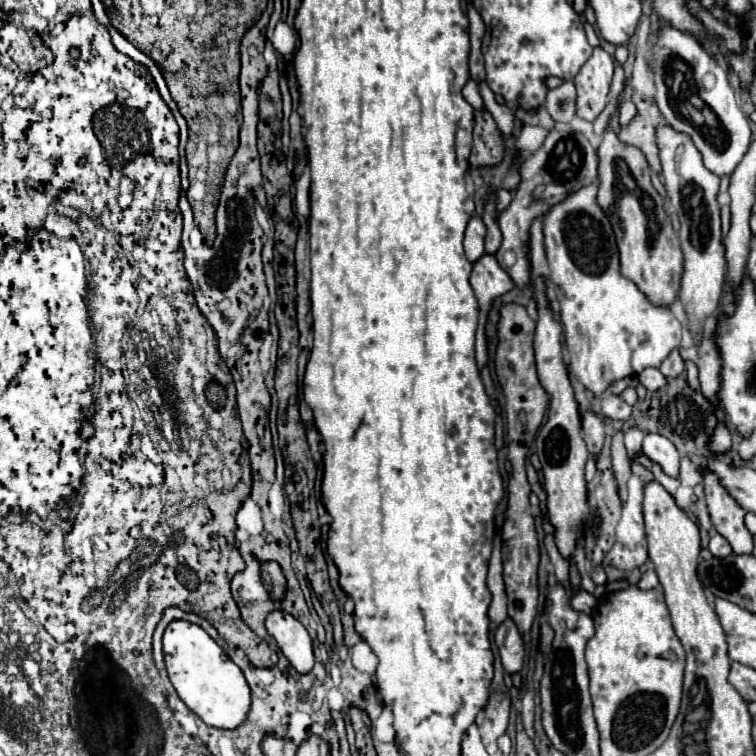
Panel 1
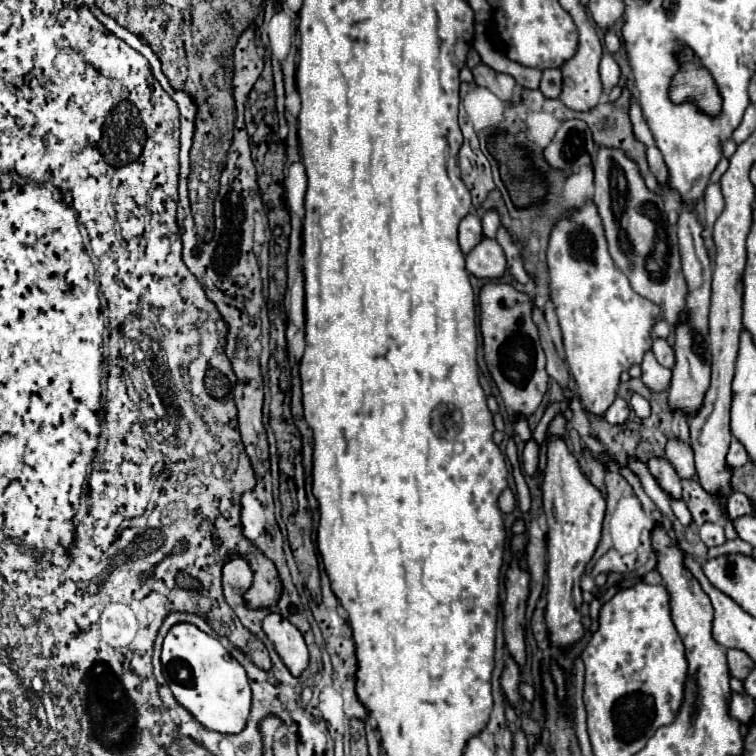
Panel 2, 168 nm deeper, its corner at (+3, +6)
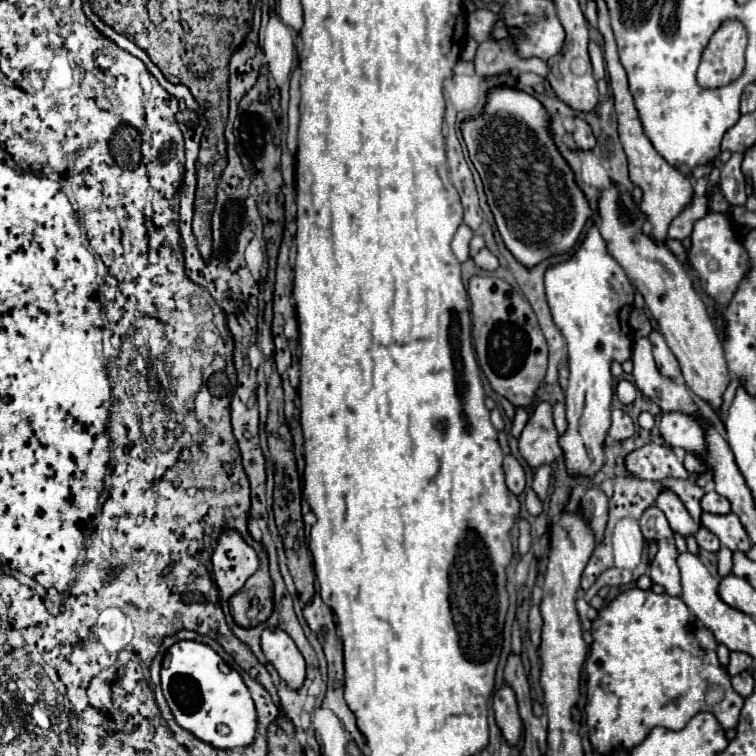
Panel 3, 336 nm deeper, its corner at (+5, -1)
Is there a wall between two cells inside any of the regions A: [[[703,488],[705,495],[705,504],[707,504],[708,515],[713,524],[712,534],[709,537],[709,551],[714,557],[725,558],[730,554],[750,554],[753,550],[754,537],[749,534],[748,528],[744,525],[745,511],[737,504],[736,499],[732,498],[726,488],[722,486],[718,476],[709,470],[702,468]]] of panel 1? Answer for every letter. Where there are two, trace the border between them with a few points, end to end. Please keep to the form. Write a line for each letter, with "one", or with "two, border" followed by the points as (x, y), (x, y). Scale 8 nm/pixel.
A: two, border (714, 532), (718, 532), (727, 541), (733, 552)

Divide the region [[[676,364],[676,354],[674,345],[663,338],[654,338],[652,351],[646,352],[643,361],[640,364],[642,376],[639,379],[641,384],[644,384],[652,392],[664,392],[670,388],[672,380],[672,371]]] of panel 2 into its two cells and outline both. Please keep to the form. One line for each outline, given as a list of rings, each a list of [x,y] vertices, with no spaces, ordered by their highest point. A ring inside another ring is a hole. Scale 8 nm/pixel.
[[[654,338],[652,351],[661,366],[665,366],[665,368],[673,371],[676,364],[676,354],[674,345],[671,345],[671,342],[663,338]]]
[[[653,351],[646,352],[640,364],[642,376],[639,379],[652,392],[664,392],[670,388],[672,370],[661,366],[653,355]]]

